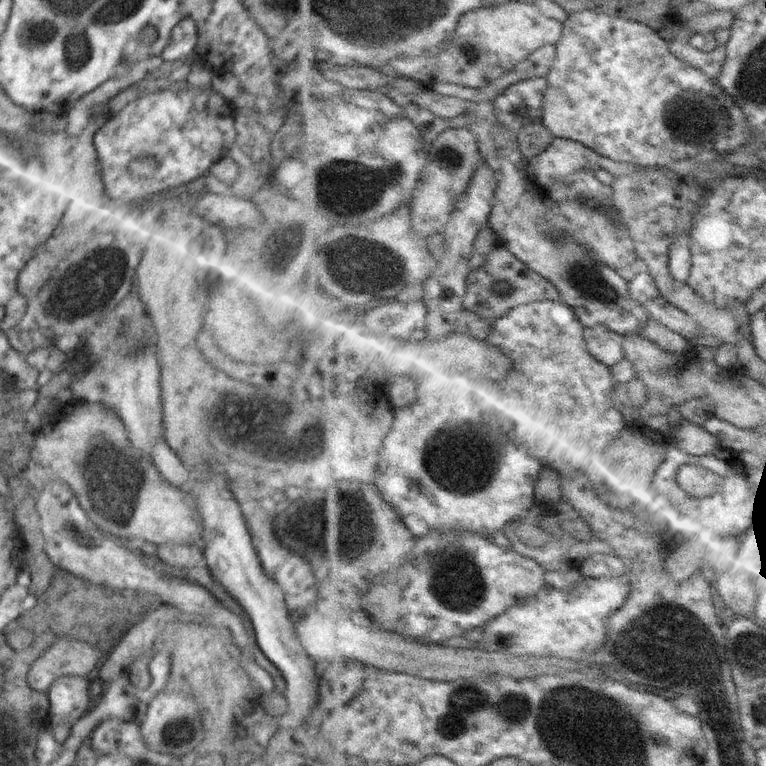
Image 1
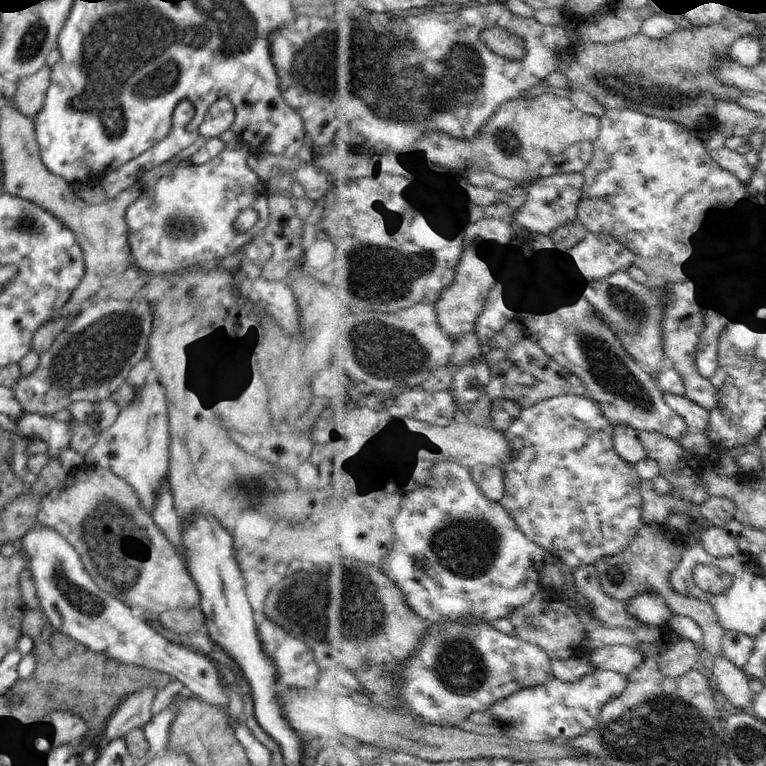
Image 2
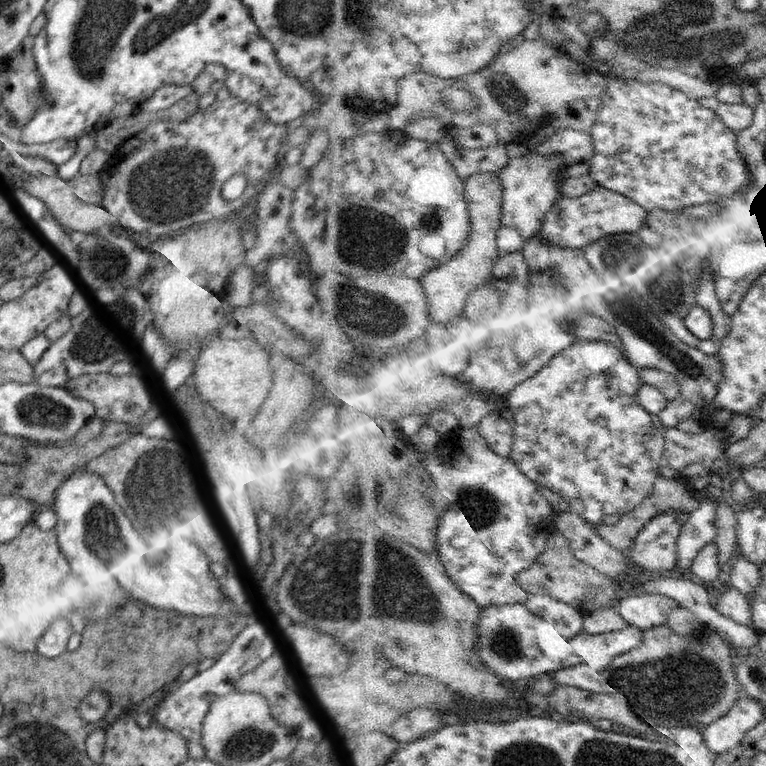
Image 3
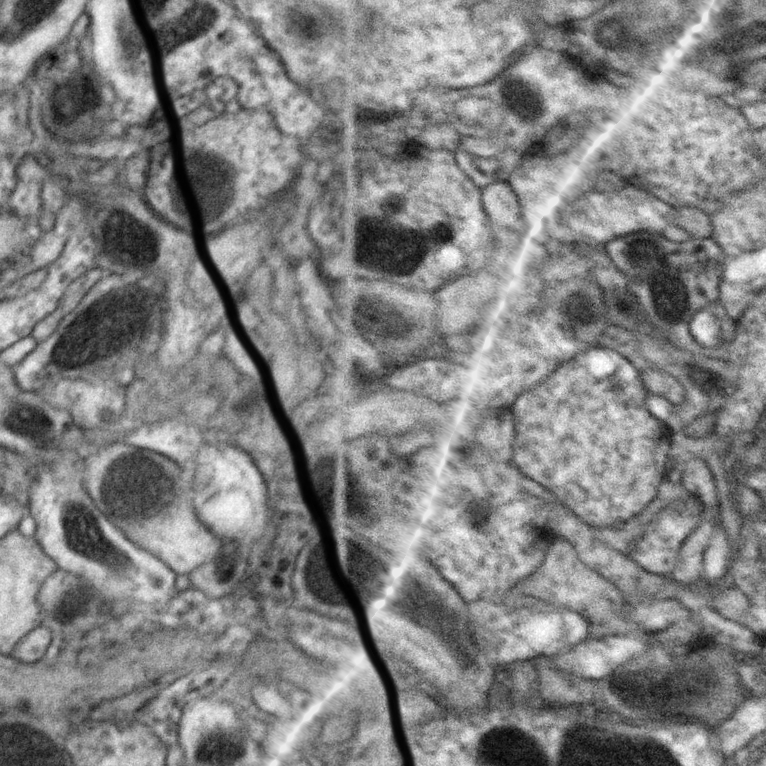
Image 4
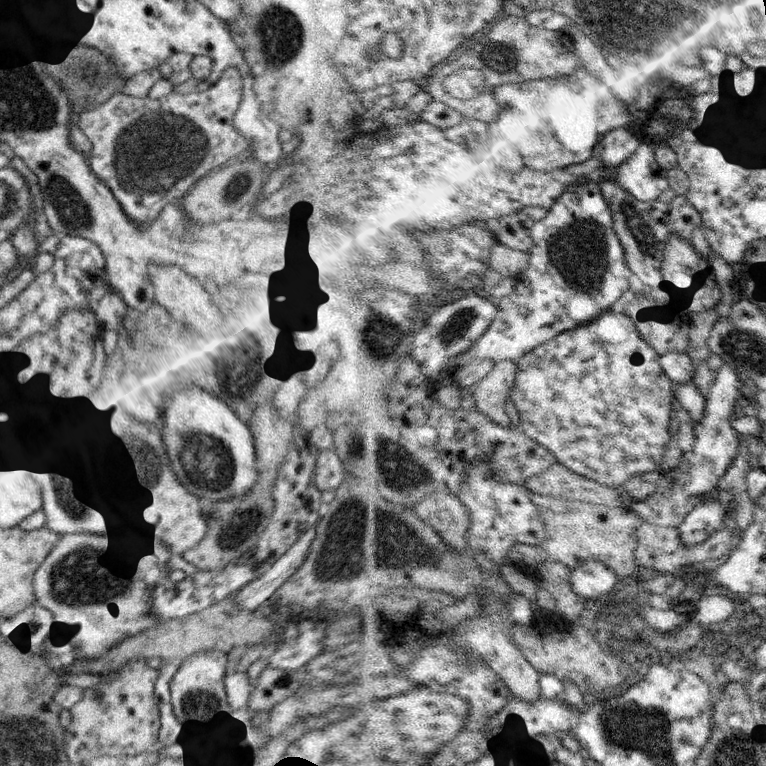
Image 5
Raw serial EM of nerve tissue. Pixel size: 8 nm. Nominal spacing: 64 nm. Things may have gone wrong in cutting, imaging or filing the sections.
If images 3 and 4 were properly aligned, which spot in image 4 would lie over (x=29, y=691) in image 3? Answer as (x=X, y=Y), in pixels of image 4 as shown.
(x=10, y=694)

